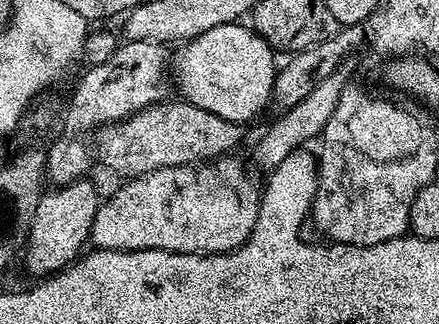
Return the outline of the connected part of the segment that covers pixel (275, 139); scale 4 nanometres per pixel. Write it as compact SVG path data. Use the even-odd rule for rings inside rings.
M349 56L343 58L338 64L335 72L330 76L326 76L326 80L322 80L322 84L316 85L310 92L310 96L306 96L306 100L302 100L298 104L294 104L294 108L283 111L279 116L280 119L269 128L268 134L264 134L260 138L260 143L256 146L256 162L264 169L264 172L271 172L278 164L282 164L282 160L286 160L286 156L290 156L294 151L301 149L311 140L319 139L326 128L326 120L330 120L330 116L334 116L334 108L338 108L338 96L342 96L345 86L349 85L352 73L356 70L355 57Z

